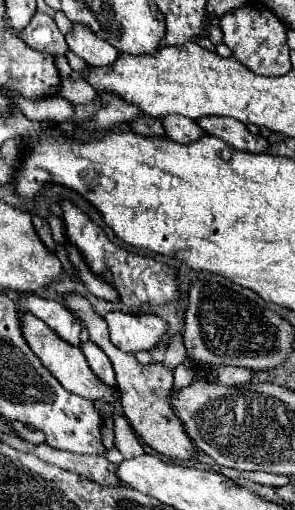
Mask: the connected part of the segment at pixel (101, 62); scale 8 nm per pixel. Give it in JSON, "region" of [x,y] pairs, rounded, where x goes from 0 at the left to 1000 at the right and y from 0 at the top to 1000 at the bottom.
{"region":[[[251,49],[251,61],[224,69],[244,104],[278,112],[312,131],[359,131],[400,116],[400,100],[366,84],[305,65],[292,49]]]}

